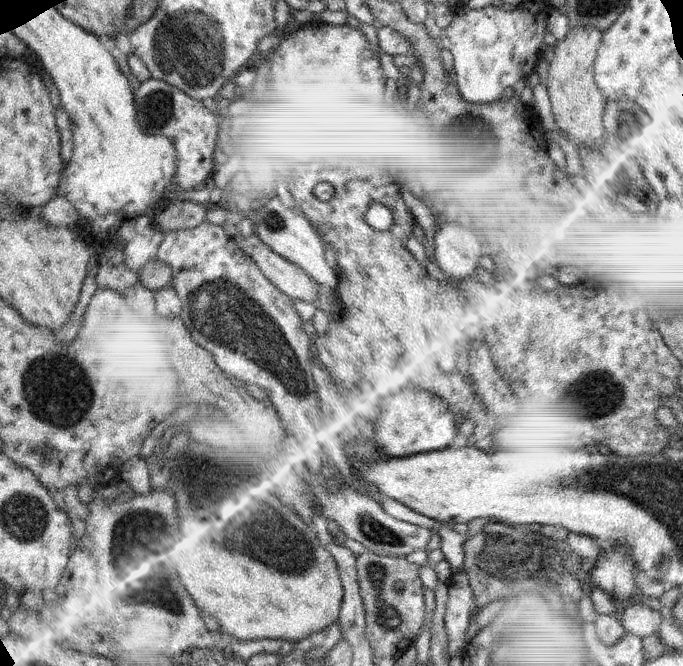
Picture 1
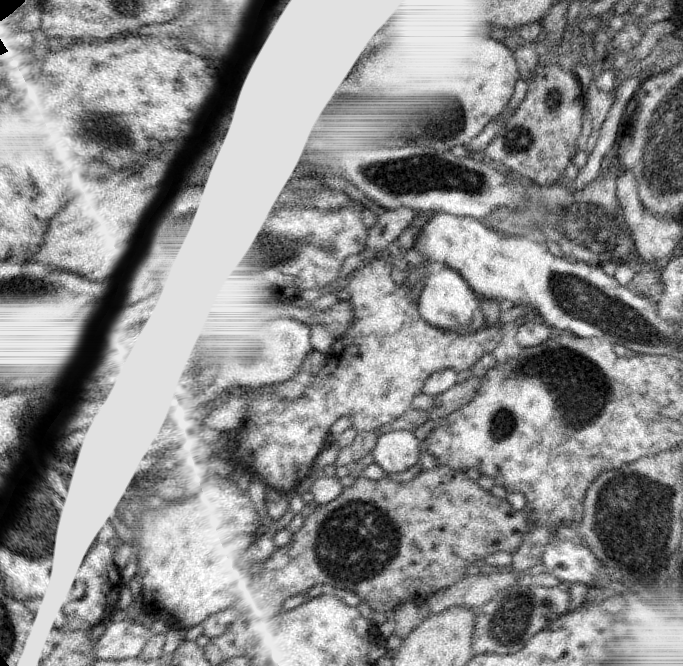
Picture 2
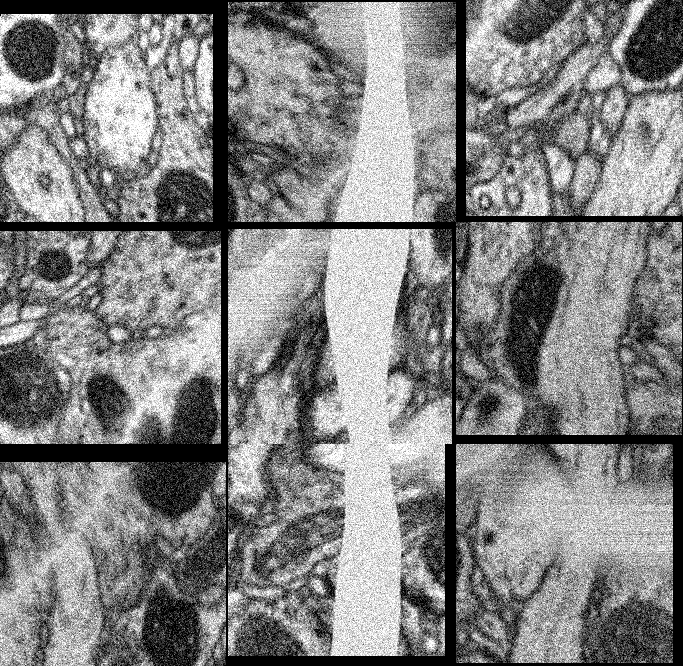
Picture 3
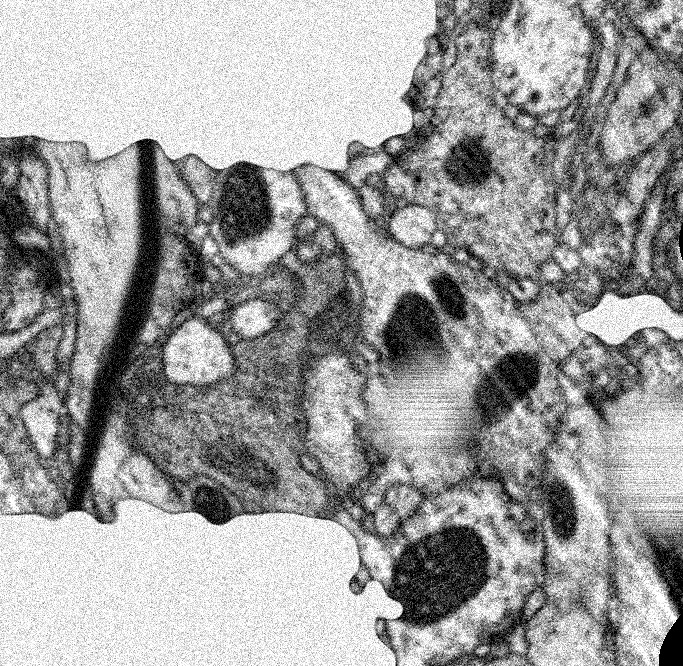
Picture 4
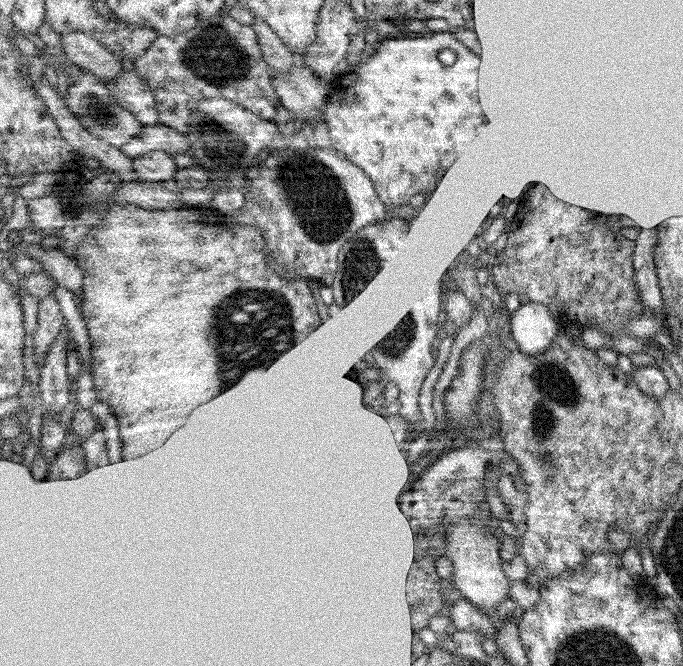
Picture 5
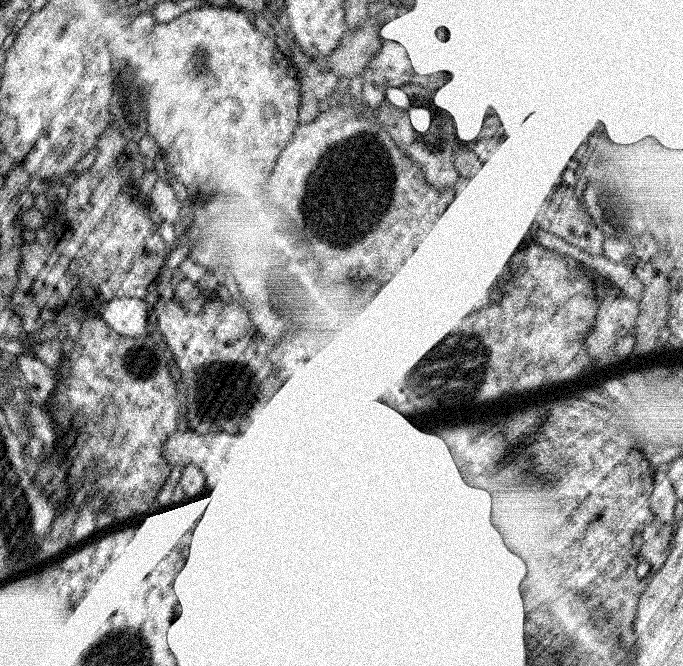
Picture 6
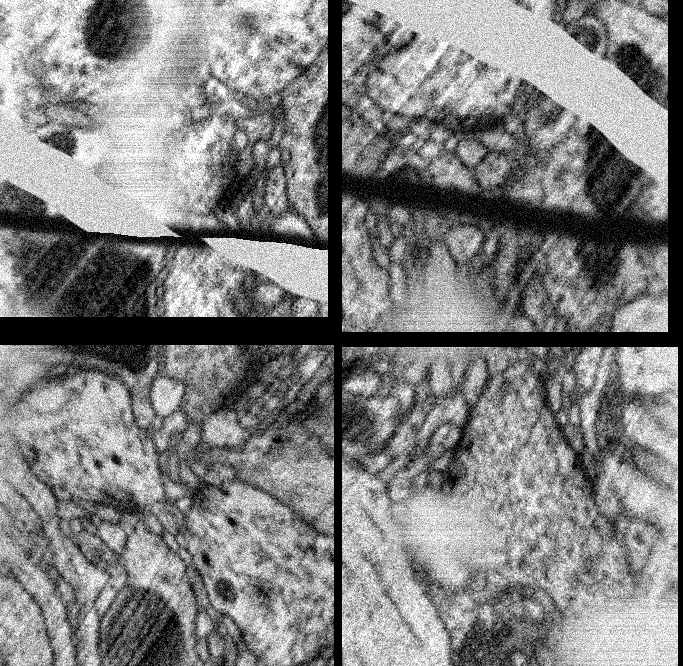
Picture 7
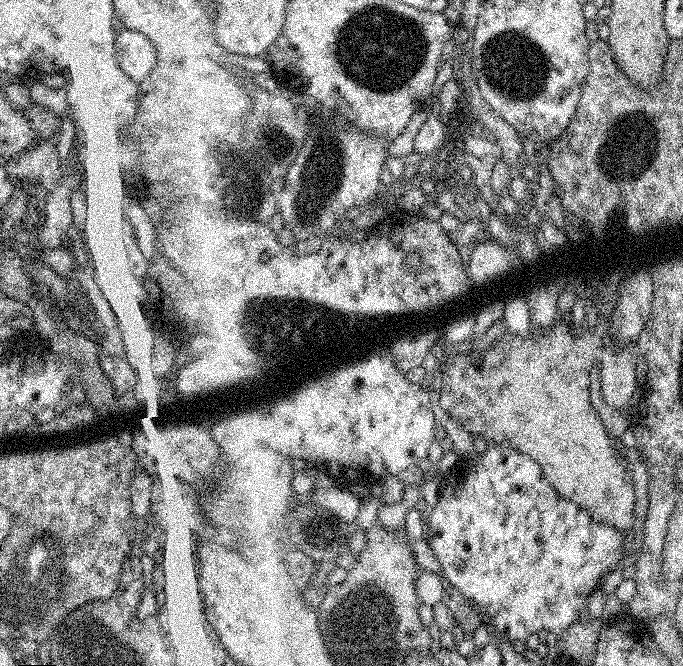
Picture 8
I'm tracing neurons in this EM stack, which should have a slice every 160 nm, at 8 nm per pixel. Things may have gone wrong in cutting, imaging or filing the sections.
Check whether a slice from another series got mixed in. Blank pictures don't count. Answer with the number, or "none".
none

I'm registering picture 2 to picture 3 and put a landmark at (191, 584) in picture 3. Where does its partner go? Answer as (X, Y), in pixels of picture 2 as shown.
(632, 317)

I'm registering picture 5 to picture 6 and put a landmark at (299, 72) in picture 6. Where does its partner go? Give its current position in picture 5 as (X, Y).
(328, 88)

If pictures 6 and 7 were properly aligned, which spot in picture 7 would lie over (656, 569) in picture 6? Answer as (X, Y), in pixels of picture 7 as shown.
(417, 577)

